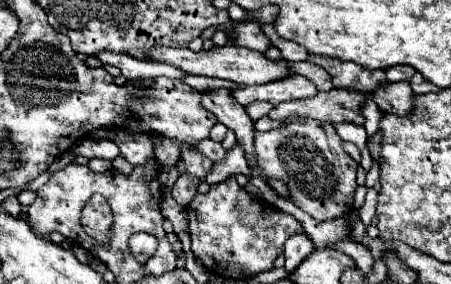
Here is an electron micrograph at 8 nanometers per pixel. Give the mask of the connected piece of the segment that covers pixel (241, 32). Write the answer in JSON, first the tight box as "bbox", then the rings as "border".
{"bbox":[233,22,273,52],"border":[[[235,22],[233,42],[237,46],[245,46],[245,48],[259,50],[259,52],[265,52],[265,50],[269,50],[273,46],[271,40],[261,30],[261,26],[255,24],[255,22]]]}

